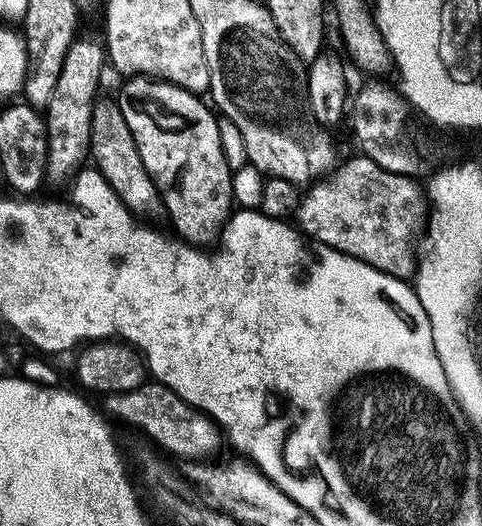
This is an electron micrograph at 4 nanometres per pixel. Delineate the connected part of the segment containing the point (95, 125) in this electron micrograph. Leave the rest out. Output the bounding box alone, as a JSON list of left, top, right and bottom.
[89,98,164,218]

